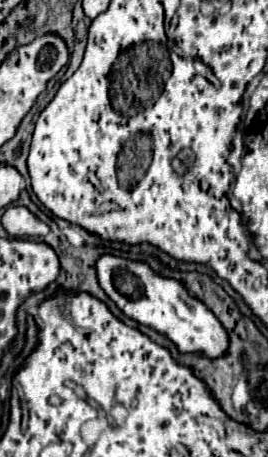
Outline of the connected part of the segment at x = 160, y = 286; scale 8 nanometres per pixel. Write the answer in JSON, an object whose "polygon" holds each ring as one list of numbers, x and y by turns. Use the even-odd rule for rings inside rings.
{"polygon":[[101,255,95,263,97,279,107,297,133,321,147,325,167,335,181,353,203,353,211,359,227,351,227,333,219,319,207,309,203,301,191,297,185,285,177,279,157,275,147,263,131,261,119,255]]}

